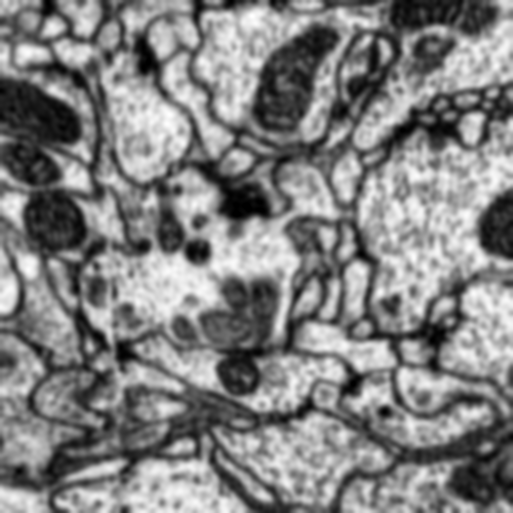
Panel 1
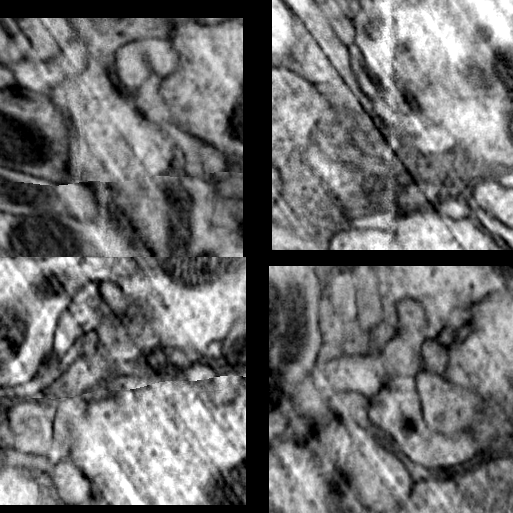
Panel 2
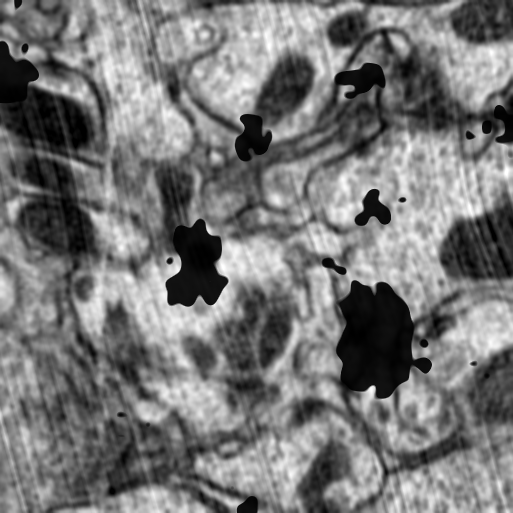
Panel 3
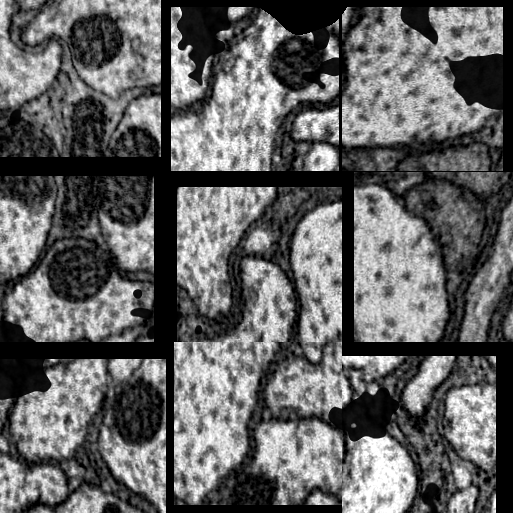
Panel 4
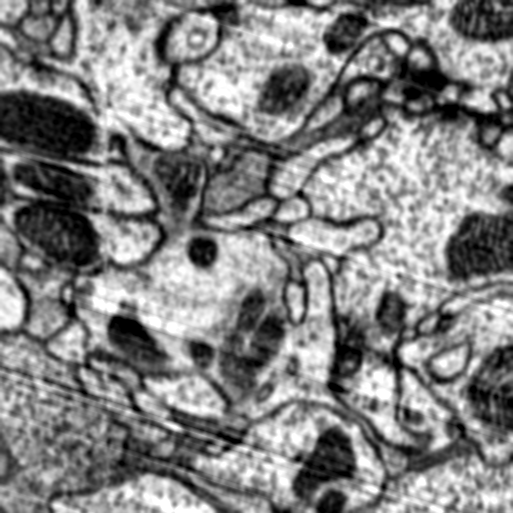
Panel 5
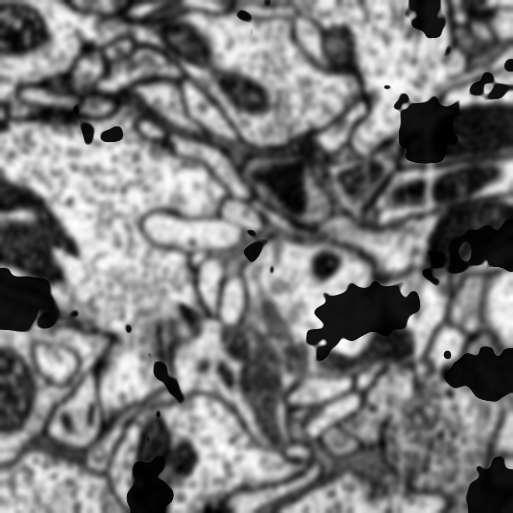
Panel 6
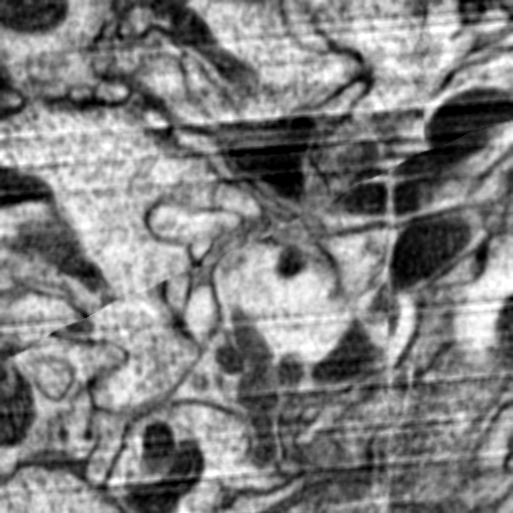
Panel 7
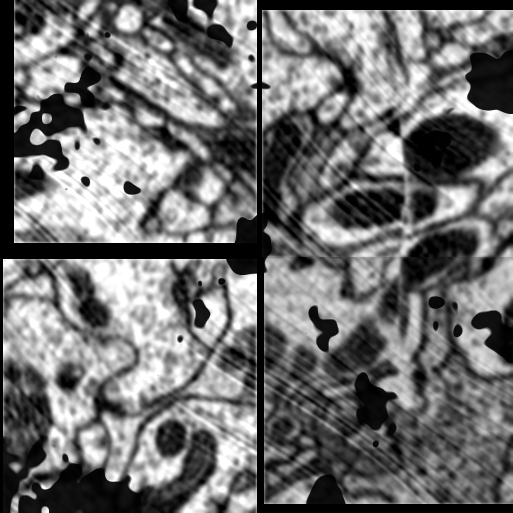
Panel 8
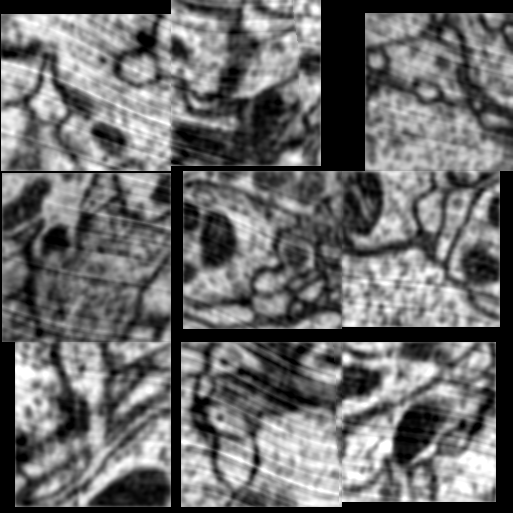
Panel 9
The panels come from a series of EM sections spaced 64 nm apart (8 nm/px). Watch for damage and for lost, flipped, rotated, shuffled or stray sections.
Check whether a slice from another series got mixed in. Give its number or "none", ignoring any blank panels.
4

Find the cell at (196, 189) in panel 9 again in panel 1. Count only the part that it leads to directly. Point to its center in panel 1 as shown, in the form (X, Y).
(302, 460)

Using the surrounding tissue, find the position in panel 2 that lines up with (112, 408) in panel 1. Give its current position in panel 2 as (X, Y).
(387, 155)

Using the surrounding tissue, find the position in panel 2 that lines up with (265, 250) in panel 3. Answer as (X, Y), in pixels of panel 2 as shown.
(11, 493)

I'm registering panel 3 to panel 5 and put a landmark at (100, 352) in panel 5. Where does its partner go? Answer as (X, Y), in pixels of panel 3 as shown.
(95, 351)

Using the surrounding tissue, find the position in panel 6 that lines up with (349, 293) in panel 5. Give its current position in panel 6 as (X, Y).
(179, 289)

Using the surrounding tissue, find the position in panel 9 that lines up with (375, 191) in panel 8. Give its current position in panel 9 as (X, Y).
(370, 362)

